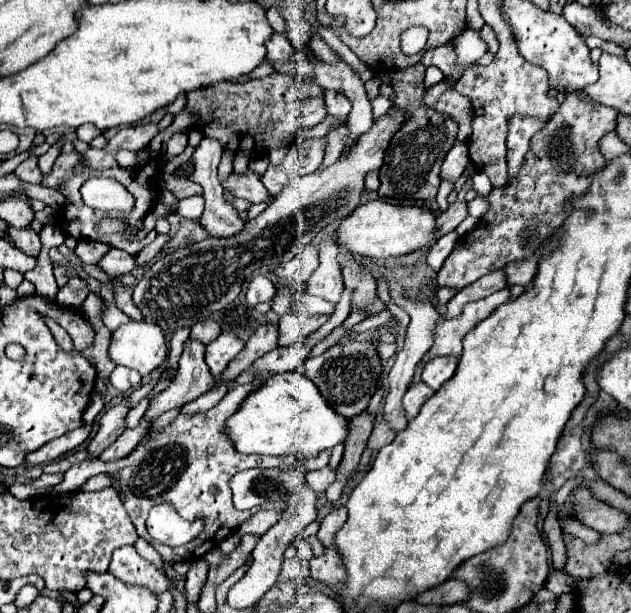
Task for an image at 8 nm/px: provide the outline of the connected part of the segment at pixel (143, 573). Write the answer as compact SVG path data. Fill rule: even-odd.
M125 545L113 553L109 571L123 583L147 587L149 591L155 591L155 595L167 591L169 587L163 573L157 573L157 569L151 567L151 563L147 563L133 545Z

